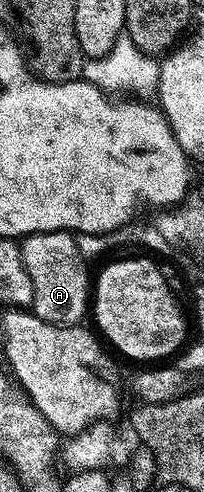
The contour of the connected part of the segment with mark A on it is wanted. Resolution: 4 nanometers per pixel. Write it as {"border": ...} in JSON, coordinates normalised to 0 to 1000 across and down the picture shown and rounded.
{"border":[[[275,467],[270,472],[142,472],[98,486],[113,537],[132,545],[132,561],[152,561],[152,585],[162,587],[157,636],[216,654],[260,654],[275,663],[353,663],[392,657],[397,646],[422,644],[446,622],[446,549],[426,543],[426,528],[392,516],[373,502],[363,478],[333,467]]]}

